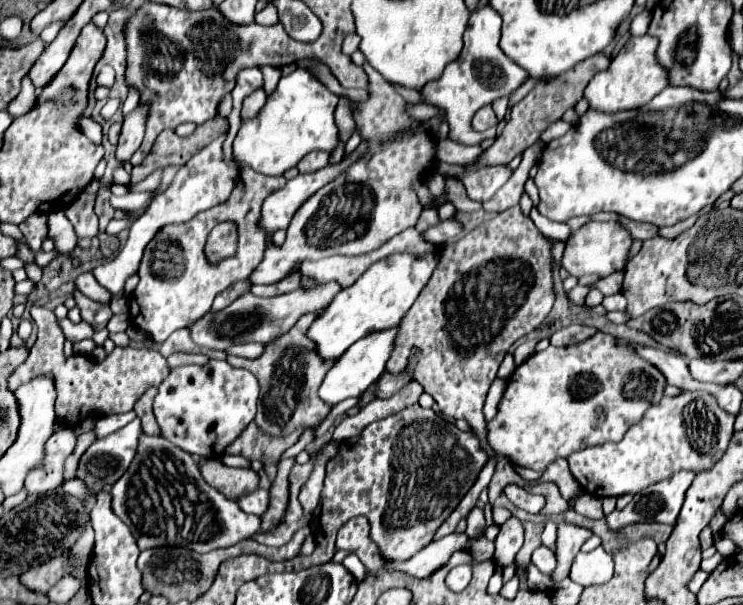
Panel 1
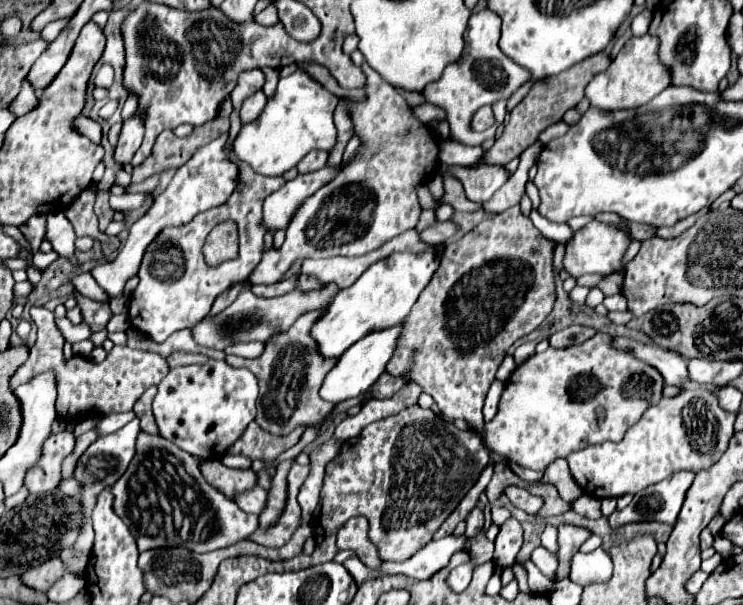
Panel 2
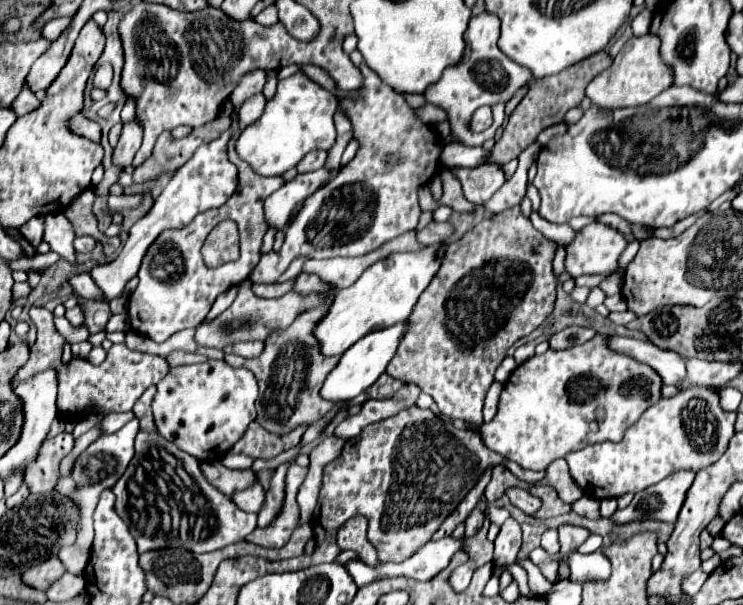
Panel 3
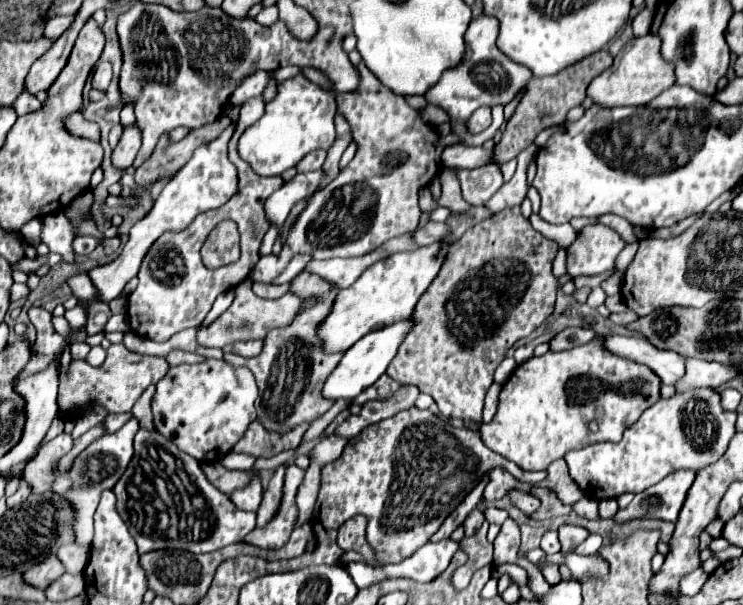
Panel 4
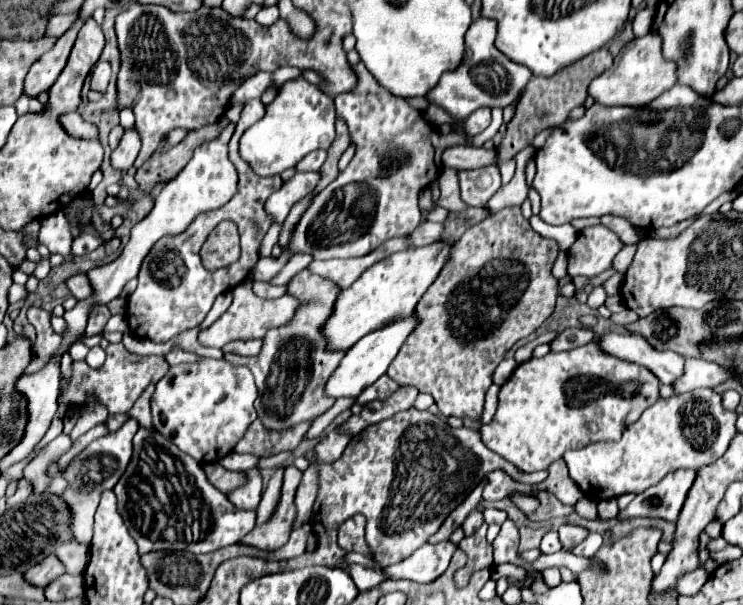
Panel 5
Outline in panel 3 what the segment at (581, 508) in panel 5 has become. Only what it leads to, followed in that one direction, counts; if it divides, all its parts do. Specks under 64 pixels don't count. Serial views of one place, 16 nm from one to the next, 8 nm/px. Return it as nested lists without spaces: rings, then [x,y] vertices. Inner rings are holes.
[[[582,496],[580,500],[576,500],[576,504],[572,504],[572,510],[580,516],[586,516],[586,518],[600,518],[600,502],[598,500],[592,500],[588,496]]]

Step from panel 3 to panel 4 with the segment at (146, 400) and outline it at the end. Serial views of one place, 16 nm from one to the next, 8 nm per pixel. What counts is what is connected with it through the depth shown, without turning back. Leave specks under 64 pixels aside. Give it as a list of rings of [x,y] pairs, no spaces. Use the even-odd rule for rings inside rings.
[[[148,386],[144,390],[144,394],[136,400],[134,408],[130,410],[130,414],[142,424],[142,428],[146,430],[154,430],[154,424],[152,424],[152,412],[150,412],[150,402],[152,402],[152,396],[154,396],[154,386]]]

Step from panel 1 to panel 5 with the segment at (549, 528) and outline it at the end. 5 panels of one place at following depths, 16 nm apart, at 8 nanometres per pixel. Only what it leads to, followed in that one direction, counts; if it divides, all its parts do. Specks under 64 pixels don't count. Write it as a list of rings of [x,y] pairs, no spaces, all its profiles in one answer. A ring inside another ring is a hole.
[[[548,532],[548,534],[542,538],[540,550],[542,550],[542,554],[552,554],[552,552],[562,550],[562,544],[560,544],[560,540],[558,540],[558,532]]]

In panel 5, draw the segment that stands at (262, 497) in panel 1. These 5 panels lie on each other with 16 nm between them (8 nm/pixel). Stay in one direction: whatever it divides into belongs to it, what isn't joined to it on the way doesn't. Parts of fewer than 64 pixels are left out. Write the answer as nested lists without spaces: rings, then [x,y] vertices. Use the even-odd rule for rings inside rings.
[[[258,468],[246,470],[246,482],[228,494],[228,500],[236,508],[256,508],[262,496],[262,476]]]

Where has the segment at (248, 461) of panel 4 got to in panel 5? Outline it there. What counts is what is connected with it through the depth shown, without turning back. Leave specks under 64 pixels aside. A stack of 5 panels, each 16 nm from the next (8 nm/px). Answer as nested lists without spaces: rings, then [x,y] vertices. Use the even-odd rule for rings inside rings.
[[[232,452],[228,458],[220,460],[220,464],[222,464],[226,470],[242,472],[242,470],[256,468],[256,464],[258,464],[258,456],[252,456],[252,454],[236,454],[236,452]]]

